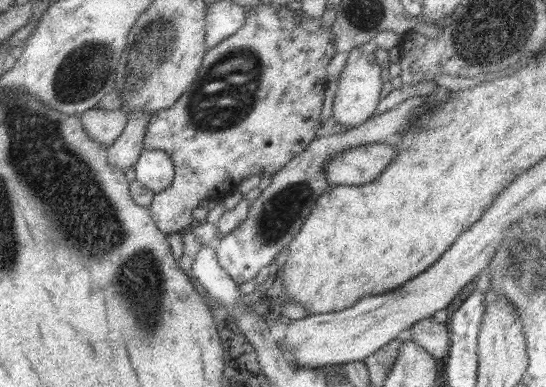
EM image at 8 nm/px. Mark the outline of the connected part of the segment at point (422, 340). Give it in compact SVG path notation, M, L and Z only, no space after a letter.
M425 318L416 321L405 335L410 336L419 347L422 347L427 354L440 363L440 358L447 355L448 340L445 323L437 323L432 318Z

